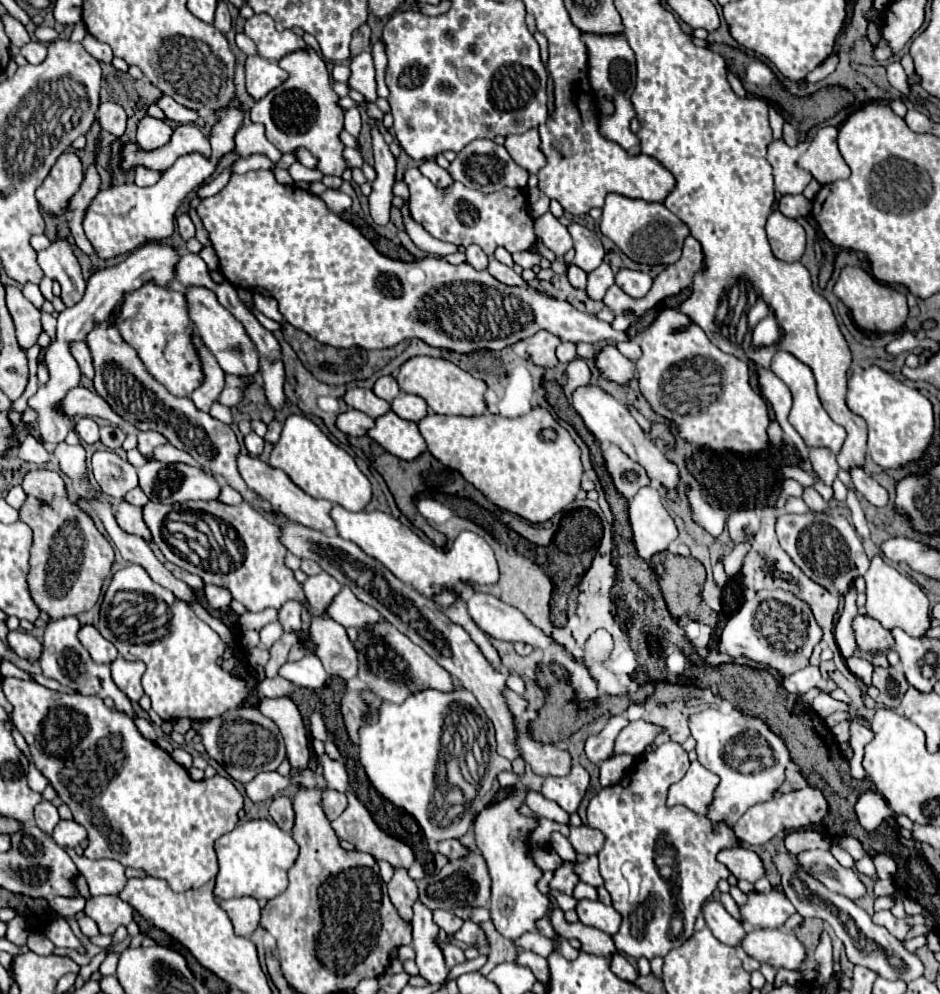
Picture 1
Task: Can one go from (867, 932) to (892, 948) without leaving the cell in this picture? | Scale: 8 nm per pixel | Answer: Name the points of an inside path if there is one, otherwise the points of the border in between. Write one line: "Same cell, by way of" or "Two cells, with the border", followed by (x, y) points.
Same cell, by way of (881, 939)

